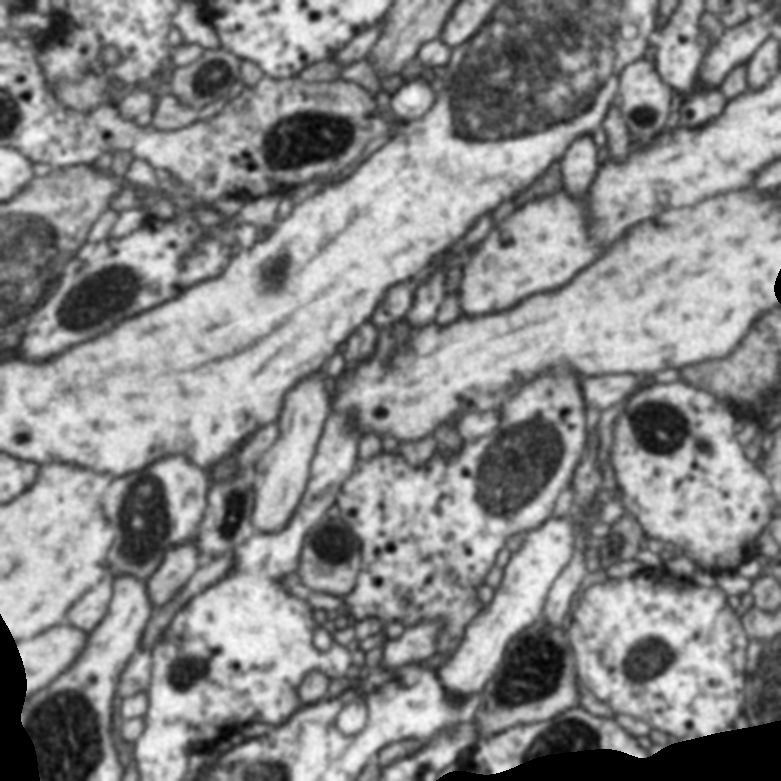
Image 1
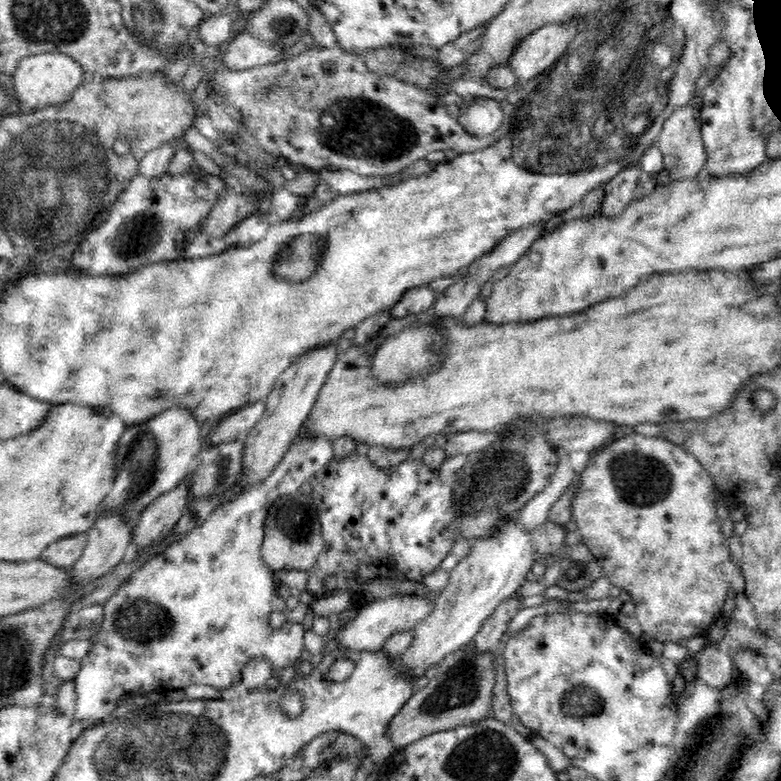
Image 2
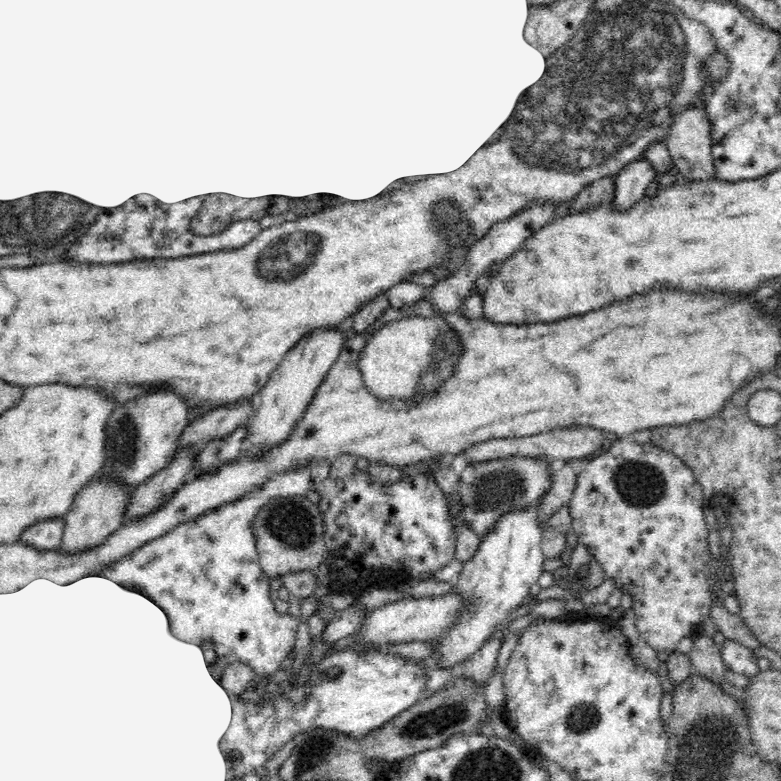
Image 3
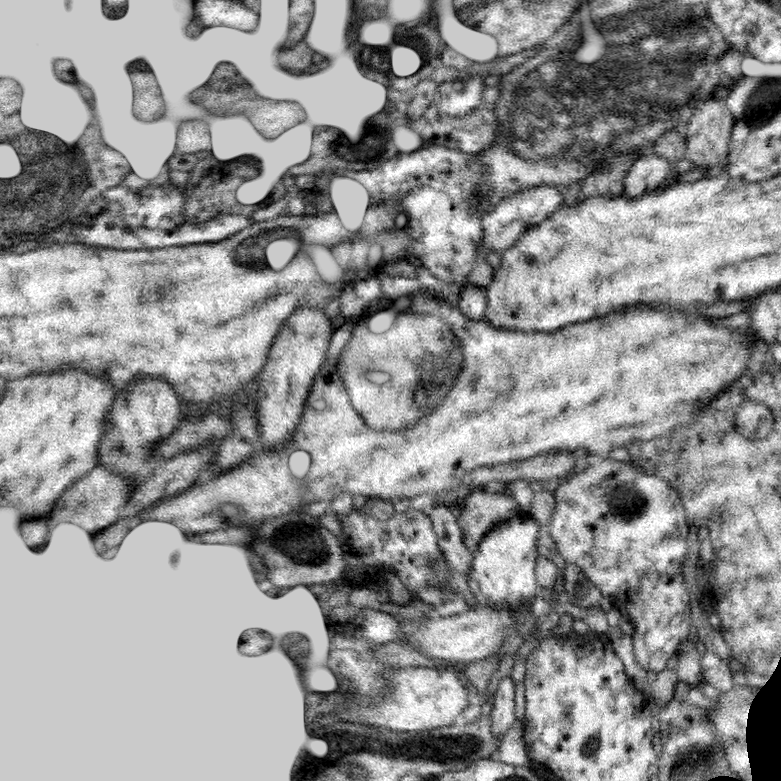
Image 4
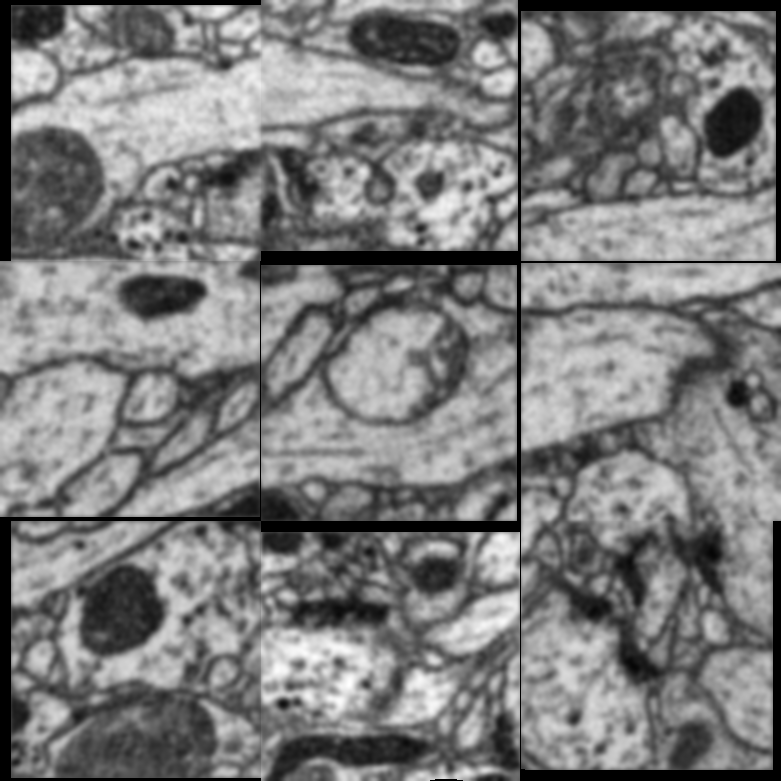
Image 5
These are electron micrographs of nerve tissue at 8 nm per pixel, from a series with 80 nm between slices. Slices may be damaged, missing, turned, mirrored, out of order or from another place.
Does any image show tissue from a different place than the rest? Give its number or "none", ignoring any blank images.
none

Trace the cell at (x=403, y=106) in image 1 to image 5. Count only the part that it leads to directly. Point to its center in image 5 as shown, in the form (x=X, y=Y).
(x=501, y=84)

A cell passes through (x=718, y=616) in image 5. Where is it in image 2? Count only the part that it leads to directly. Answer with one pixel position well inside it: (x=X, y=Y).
(x=754, y=667)

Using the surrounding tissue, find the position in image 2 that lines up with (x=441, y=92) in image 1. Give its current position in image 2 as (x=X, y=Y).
(x=507, y=121)

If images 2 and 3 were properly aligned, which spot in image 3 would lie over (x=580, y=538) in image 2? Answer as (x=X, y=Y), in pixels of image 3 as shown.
(x=585, y=545)

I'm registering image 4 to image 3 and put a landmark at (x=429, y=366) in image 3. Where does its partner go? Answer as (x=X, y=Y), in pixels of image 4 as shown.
(x=421, y=378)

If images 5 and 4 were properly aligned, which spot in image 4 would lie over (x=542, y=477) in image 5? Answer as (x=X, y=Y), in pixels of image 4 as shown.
(x=518, y=493)

